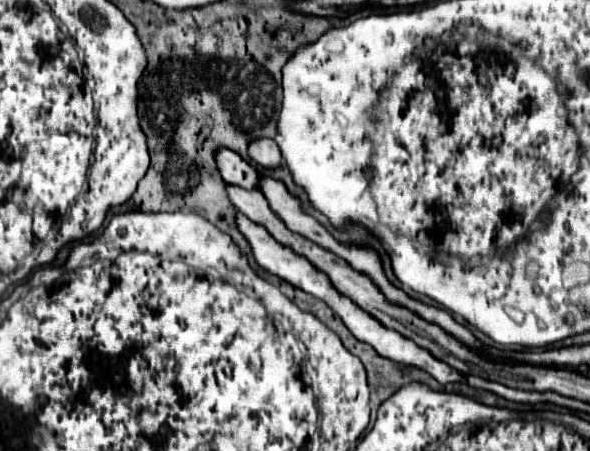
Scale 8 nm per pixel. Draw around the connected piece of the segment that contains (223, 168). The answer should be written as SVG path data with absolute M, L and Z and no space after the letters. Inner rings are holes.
M218 149L216 161L218 161L220 175L228 185L236 185L248 191L258 189L258 179L262 179L260 171L248 161L244 161L238 153L230 149Z

